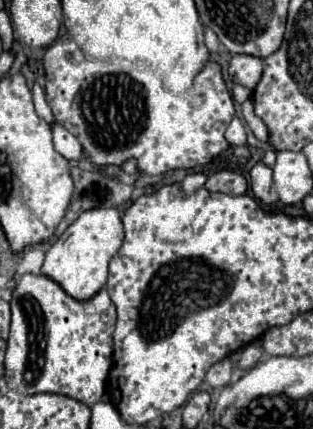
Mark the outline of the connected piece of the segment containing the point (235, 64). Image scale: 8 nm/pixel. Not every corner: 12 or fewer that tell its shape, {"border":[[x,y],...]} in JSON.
{"border":[[236,54],[228,74],[234,84],[254,90],[262,78],[262,60]]}

